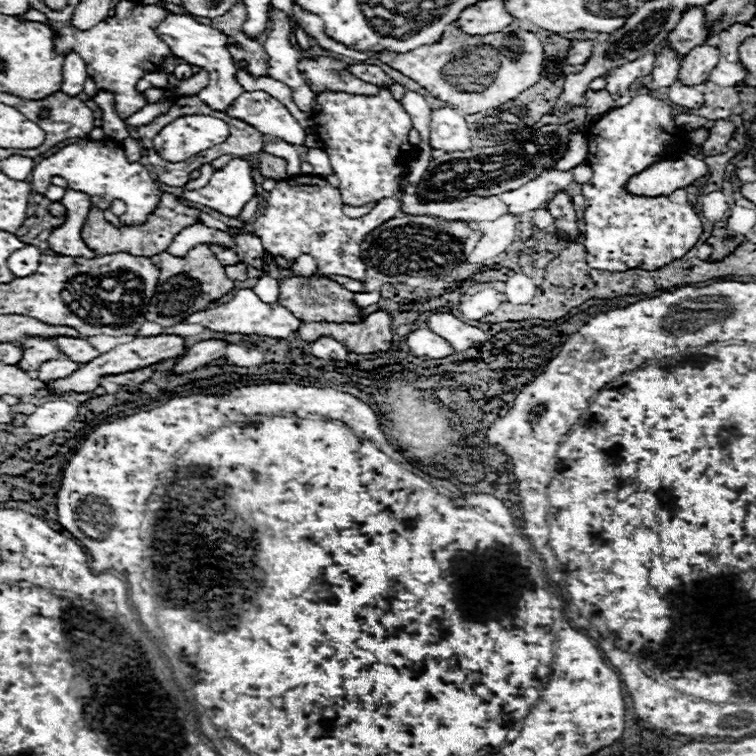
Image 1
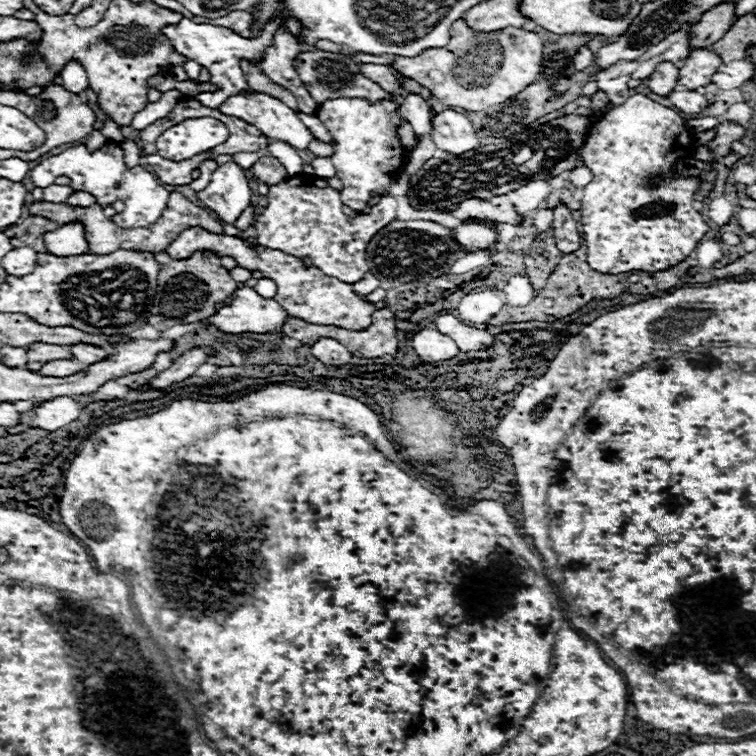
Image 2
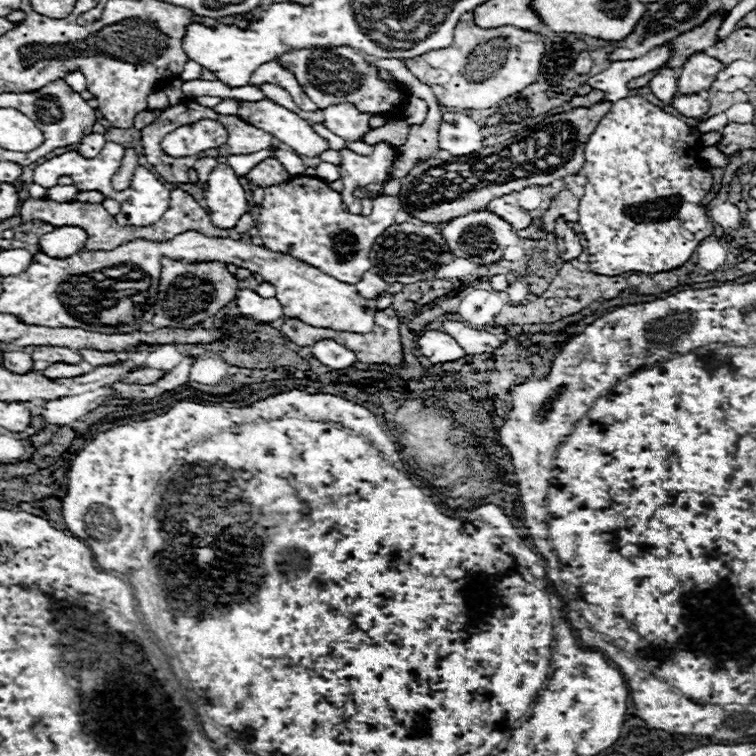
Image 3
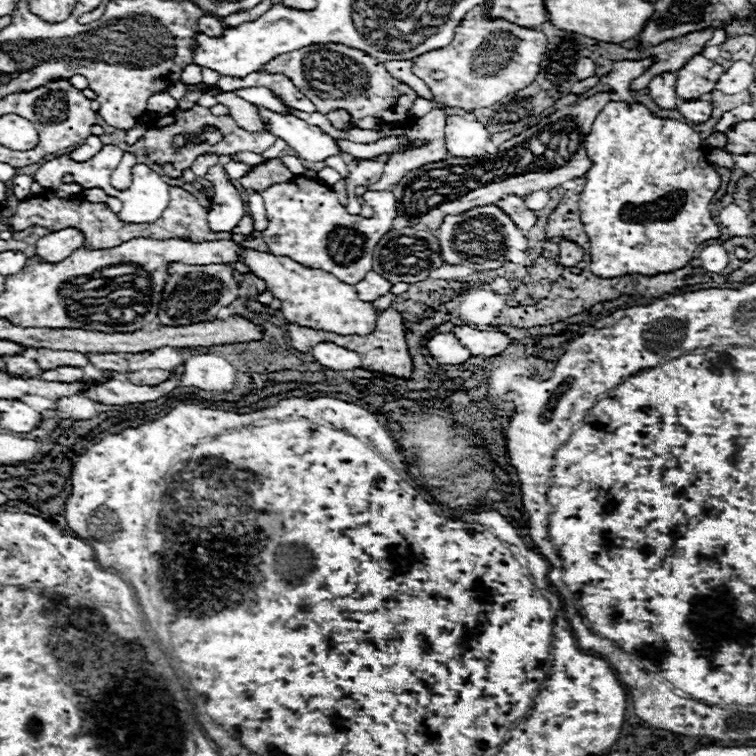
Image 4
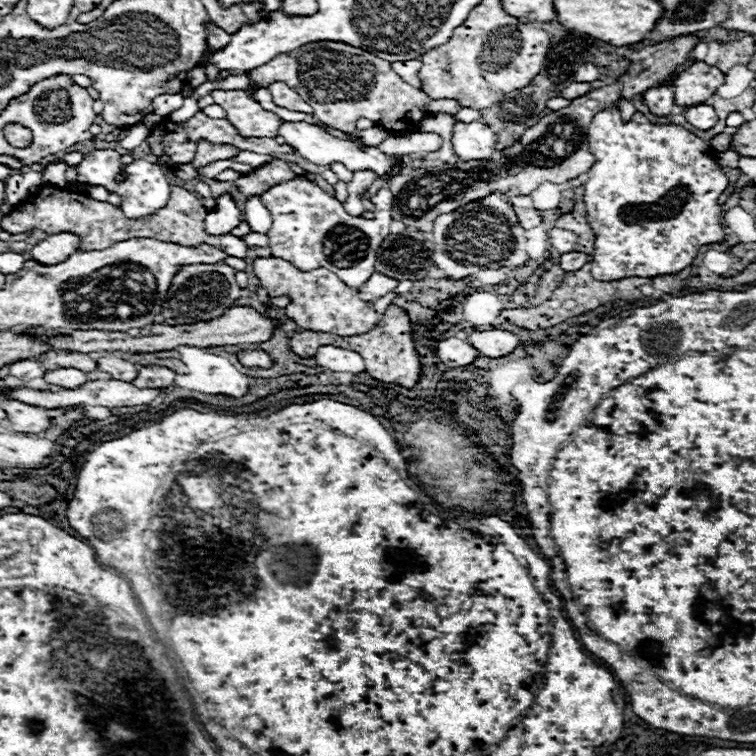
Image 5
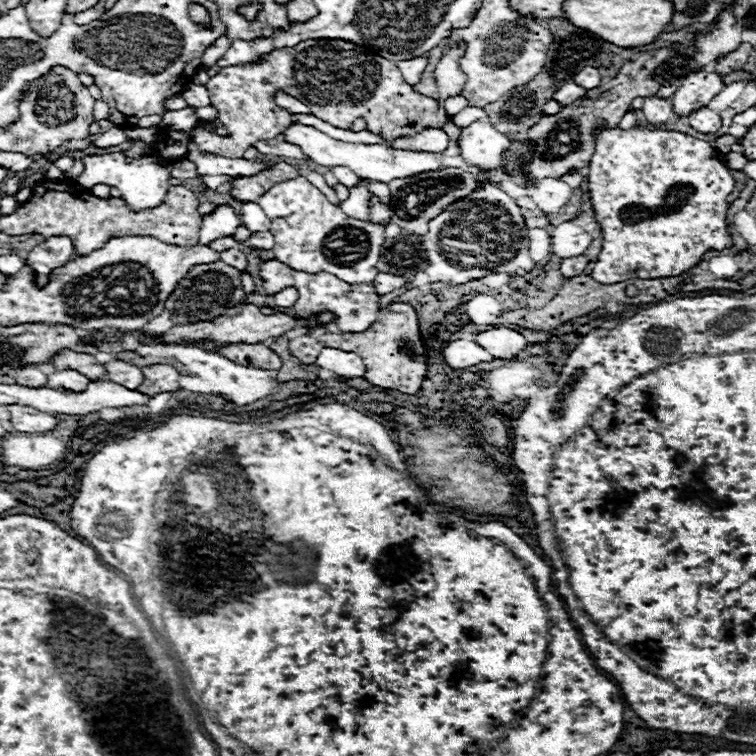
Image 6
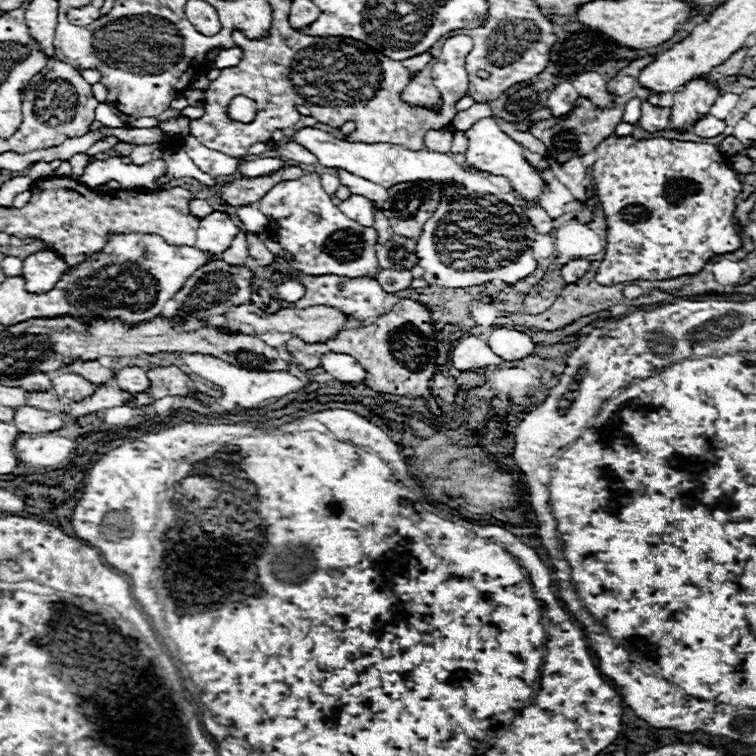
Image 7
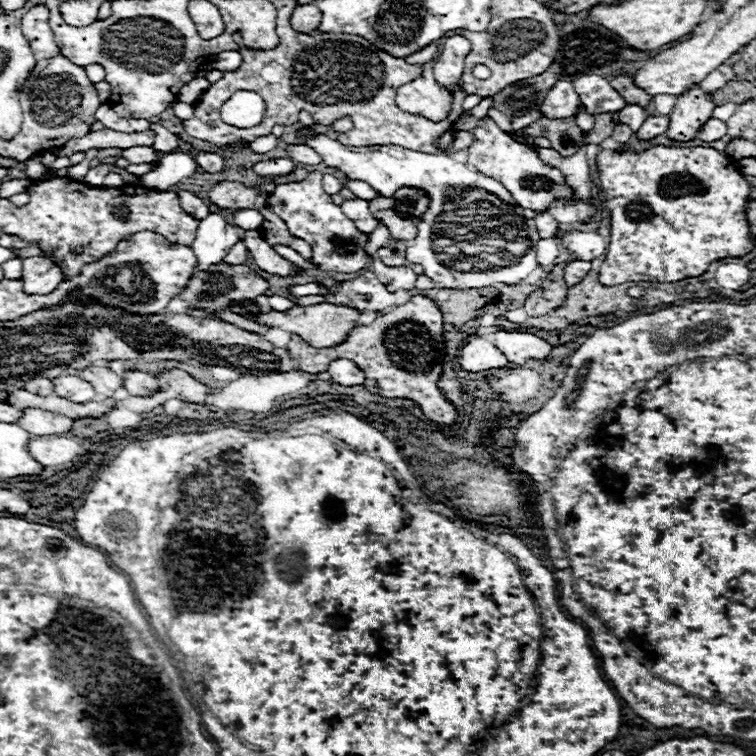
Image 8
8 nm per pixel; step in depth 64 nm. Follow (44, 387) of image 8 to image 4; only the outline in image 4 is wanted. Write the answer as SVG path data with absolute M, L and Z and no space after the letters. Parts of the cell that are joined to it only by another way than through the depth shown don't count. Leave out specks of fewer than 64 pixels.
M16 354L16 356L6 356L6 372L14 376L40 376L42 370L32 358Z

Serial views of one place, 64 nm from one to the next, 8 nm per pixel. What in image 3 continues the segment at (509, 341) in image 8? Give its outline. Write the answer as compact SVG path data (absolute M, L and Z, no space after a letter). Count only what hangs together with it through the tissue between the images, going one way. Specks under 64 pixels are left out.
M444 320L442 330L448 332L460 344L460 348L464 348L466 354L494 352L502 344L498 340L498 336L494 336L494 334L490 334L486 330L470 328L464 322L456 322L456 320Z

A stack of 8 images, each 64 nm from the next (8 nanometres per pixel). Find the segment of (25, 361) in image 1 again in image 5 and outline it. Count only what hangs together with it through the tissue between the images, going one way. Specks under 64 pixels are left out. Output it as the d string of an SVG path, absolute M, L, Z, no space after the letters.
M48 350L38 358L48 370L56 368L80 368L82 372L96 370L96 362L82 352L70 352L70 350Z

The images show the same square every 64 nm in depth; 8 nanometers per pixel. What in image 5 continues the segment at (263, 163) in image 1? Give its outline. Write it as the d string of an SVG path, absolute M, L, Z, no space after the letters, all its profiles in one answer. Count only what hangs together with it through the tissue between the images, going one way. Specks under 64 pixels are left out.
M274 158L272 162L260 166L256 170L252 170L250 174L240 176L236 180L236 186L246 196L258 196L258 194L266 192L268 188L272 188L274 184L288 182L292 178L296 178L296 174L290 170L290 166L284 160Z

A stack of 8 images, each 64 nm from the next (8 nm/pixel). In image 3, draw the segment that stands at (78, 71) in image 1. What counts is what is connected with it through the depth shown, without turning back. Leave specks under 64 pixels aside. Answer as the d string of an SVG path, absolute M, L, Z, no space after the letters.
M78 70L68 72L62 80L64 80L74 92L82 92L82 90L86 90L86 76L84 76L82 72L78 72Z

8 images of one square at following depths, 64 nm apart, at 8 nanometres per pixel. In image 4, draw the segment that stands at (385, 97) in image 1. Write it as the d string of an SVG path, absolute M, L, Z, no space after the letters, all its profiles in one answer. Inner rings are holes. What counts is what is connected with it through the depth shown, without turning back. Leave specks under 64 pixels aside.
M334 110L334 112L328 112L326 116L330 120L330 124L336 128L336 130L350 130L348 128L348 122L350 122L350 112L348 110ZM342 154L346 166L348 166L348 176L346 180L346 194L348 194L348 204L346 210L352 214L360 214L360 200L354 198L354 186L364 186L364 184L374 184L382 178L384 166L388 162L388 154L380 154L374 160L360 160L356 162L354 156Z

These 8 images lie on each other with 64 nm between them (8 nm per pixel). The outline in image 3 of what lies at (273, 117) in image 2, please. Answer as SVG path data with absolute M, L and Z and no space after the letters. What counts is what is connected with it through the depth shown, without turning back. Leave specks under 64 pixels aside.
M226 98L214 108L214 112L224 112L224 114L232 116L240 116L244 120L248 120L248 124L272 134L276 140L288 144L292 150L296 150L298 154L304 156L318 156L322 150L328 150L328 142L322 140L308 124L306 120L302 120L298 114L286 110L284 106L278 106L274 100L270 98L262 98L258 102L244 102L236 98Z

